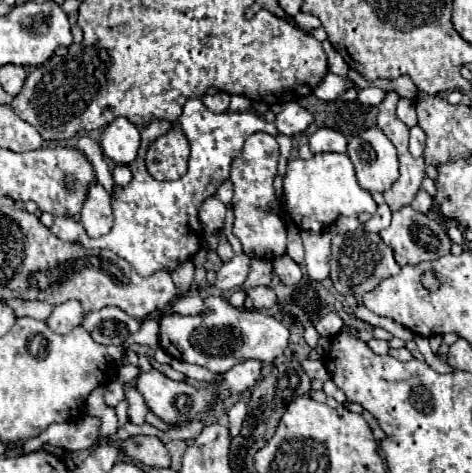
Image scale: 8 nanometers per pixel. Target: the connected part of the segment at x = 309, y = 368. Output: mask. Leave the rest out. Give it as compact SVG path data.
M306 358L301 363L302 368L306 371L306 374L310 377L310 379L318 379L322 382L329 379L330 374L328 373L328 370L322 360L316 361Z

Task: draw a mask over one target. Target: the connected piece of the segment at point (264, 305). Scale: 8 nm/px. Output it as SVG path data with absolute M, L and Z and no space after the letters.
M254 287L248 289L248 297L254 301L256 309L270 309L276 303L276 295L272 287Z

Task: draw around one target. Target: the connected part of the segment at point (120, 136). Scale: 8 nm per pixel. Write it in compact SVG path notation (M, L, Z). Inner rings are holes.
M116 117L102 129L100 147L114 163L132 163L140 147L140 131L124 117Z

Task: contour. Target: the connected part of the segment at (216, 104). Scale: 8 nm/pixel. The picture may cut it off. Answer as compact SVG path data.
M220 91L220 93L216 93L216 95L204 95L202 101L204 101L204 105L206 105L210 111L214 111L214 113L224 113L224 111L228 109L228 105L230 105L230 95Z

